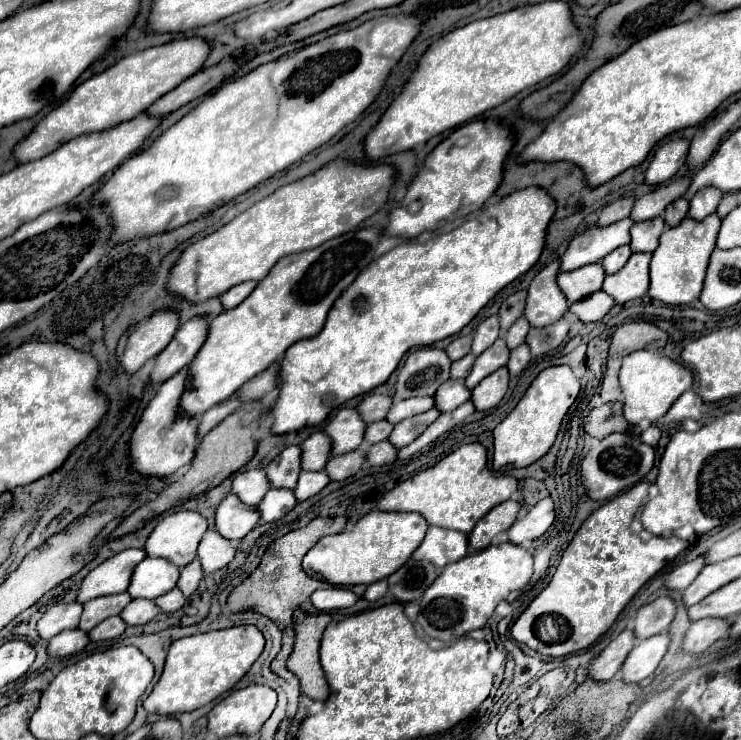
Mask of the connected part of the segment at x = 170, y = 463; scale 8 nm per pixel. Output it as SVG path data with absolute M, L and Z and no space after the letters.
M181 370L177 376L171 376L167 382L163 382L157 396L143 410L141 420L137 422L131 434L131 446L129 446L129 468L133 472L141 476L169 478L181 466L191 462L197 448L197 436L195 436L197 420L175 416L175 408L183 388L185 388L185 370Z

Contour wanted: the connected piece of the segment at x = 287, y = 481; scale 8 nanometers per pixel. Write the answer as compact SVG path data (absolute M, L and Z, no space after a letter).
M301 446L285 448L269 466L267 478L277 488L295 488L295 482L301 472Z

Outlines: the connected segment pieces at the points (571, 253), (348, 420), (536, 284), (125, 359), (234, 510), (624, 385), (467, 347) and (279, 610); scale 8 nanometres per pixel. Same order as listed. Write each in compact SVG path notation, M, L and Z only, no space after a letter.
M623 218L623 220L617 220L615 224L609 224L607 228L591 226L585 232L577 234L561 258L561 272L575 270L585 264L603 260L615 248L629 244L631 242L631 236L629 236L631 226L633 226L633 220Z
M341 408L325 426L325 432L333 440L333 456L357 450L363 444L367 424L357 414L357 408Z
M553 260L533 278L525 306L525 318L531 326L541 328L553 324L569 310L569 302L555 282L557 274L559 260Z
M161 310L135 324L117 346L117 360L125 374L135 374L147 360L155 358L177 332L177 314Z
M229 494L215 512L215 530L227 540L241 540L253 530L259 518L257 506L247 506L235 494Z
M635 350L623 358L619 370L619 386L623 392L623 414L629 424L637 424L643 418L657 422L671 404L693 384L693 374L687 366L677 364L665 356L659 356L653 350Z
M457 336L457 338L447 346L447 356L449 356L451 360L463 358L465 354L471 352L471 340L473 340L473 336Z
M335 516L335 518L315 518L311 520L305 528L293 530L285 536L281 536L279 540L271 542L265 558L261 560L261 566L247 578L243 580L239 586L233 588L233 592L227 598L227 606L231 612L245 612L245 610L257 610L259 614L267 616L269 620L283 624L283 646L281 652L277 656L275 662L285 662L285 658L291 652L293 646L293 624L291 624L291 614L295 610L305 610L305 612L313 612L313 606L309 604L309 594L315 592L317 588L323 588L325 582L313 580L309 578L303 568L301 568L301 558L305 556L305 552L309 552L309 548L313 548L317 544L319 538L327 536L327 534L337 534L343 532L347 524L347 516Z

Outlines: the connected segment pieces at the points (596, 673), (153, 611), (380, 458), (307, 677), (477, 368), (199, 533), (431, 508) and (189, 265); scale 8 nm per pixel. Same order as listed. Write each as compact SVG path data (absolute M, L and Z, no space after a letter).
M629 628L623 630L591 664L589 668L589 674L595 678L595 680L609 680L613 678L619 668L623 666L627 654L631 652L631 648L635 646L635 632L631 632Z
M139 598L139 600L133 600L133 602L121 612L121 618L123 618L129 626L137 626L137 624L147 624L147 622L153 620L159 612L161 612L161 610L159 610L159 606L157 606L153 600Z
M383 440L379 444L373 444L367 448L367 460L373 464L373 466L383 466L383 464L391 464L397 460L397 448L389 442L389 440Z
M295 612L295 646L287 660L287 670L301 680L301 692L311 700L327 700L329 688L319 664L319 642L331 622L329 614Z
M499 336L499 338L495 340L495 344L493 344L491 348L487 348L487 350L475 360L471 374L465 378L467 388L473 390L485 376L489 376L491 372L495 372L495 370L499 370L501 366L505 366L505 364L507 364L507 358L509 358L509 352L511 352L511 350L507 348L507 344L503 344L503 336Z
M175 512L165 516L151 532L145 550L147 556L167 558L183 568L197 556L197 546L207 532L209 522L199 512Z
M475 442L457 448L433 468L397 484L377 502L377 508L395 512L417 512L431 526L451 528L469 534L479 518L483 518L493 506L505 502L515 490L515 478L497 478L487 470L487 452L481 444Z
M333 160L325 168L313 172L305 178L301 178L293 184L281 186L271 196L259 200L257 204L253 204L249 210L239 214L235 220L231 220L223 228L219 228L217 232L197 240L187 250L183 250L181 256L177 258L177 262L173 264L173 268L169 270L165 290L177 298L187 300L187 302L205 302L213 296L227 292L229 288L233 288L241 282L247 282L247 280L259 282L267 276L267 272L283 256L317 248L317 246L325 244L327 240L333 240L341 234L355 230L365 218L375 214L387 202L387 194L389 194L389 188L393 186L393 180L395 180L395 170L391 166L385 166L385 164L355 166L351 162Z

